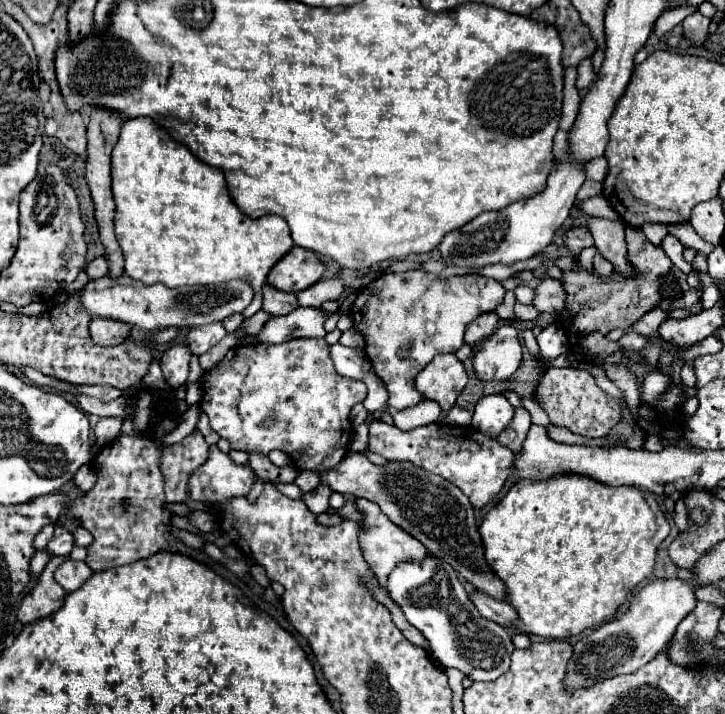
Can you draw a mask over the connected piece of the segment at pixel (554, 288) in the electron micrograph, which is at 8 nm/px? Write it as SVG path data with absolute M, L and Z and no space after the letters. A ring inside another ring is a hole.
M543 278L535 288L533 306L539 312L549 312L549 314L559 316L561 310L565 308L565 290L561 282L553 278Z

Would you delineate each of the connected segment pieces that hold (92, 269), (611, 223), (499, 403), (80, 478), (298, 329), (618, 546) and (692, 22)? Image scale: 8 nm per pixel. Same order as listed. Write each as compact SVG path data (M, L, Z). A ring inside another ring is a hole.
M97 256L95 260L91 260L91 262L87 264L85 272L87 272L89 280L93 280L93 278L101 278L101 276L107 276L107 272L109 272L109 268L107 268L107 260L105 260L103 256Z
M589 218L587 228L595 240L595 246L601 256L605 256L617 270L629 274L631 264L627 262L627 246L625 246L625 224L607 218Z
M489 394L475 404L473 428L481 430L491 438L497 438L501 430L507 428L511 418L513 418L513 406L507 402L507 398L503 394Z
M83 466L83 468L73 476L73 484L75 484L79 490L83 490L83 492L91 490L93 484L95 484L95 472L93 472L89 466Z
M297 308L287 316L269 318L255 340L265 344L281 344L289 338L323 338L323 322L325 316L321 310Z
M553 476L541 482L517 482L507 496L487 512L479 534L489 568L505 582L507 602L515 608L517 632L549 640L567 640L613 618L631 588L651 576L655 552L669 534L669 522L655 496L633 486L611 488L587 476Z
M693 12L689 14L681 26L683 26L683 36L695 46L695 48L703 48L705 42L707 42L707 36L709 36L709 18L705 18L703 14L699 12Z

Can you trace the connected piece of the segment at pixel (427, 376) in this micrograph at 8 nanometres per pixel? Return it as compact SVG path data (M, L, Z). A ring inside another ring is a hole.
M455 354L435 356L415 378L415 390L427 400L435 400L443 410L455 406L465 386L467 372Z

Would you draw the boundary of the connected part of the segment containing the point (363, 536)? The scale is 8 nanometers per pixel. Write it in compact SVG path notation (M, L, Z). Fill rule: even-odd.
M355 500L357 510L363 514L363 518L359 520L361 526L361 534L359 534L359 542L361 542L361 552L365 554L365 560L369 562L369 566L373 566L373 572L377 576L379 583L386 593L386 583L389 572L405 560L413 560L413 562L421 562L421 558L427 556L427 550L421 542L417 542L411 534L405 534L405 530L401 530L399 526L393 526L393 522L389 522L389 518L385 518L385 514L381 514L379 506L367 500Z

